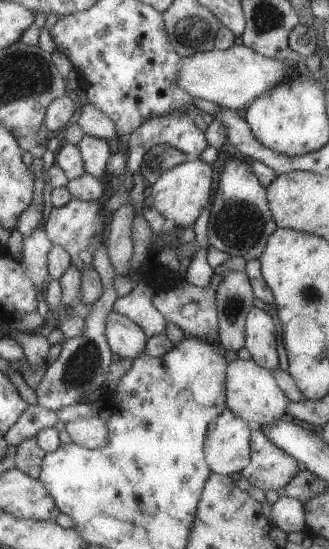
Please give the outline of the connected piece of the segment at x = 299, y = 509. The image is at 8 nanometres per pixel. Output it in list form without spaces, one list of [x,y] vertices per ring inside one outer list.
[[[283,496],[272,502],[272,525],[278,526],[285,532],[301,531],[305,532],[304,506],[296,498]]]

